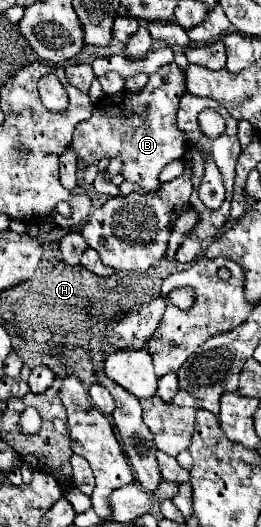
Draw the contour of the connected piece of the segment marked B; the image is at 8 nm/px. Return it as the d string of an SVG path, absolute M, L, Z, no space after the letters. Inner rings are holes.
M172 62L150 76L142 92L104 96L96 104L92 118L80 122L74 130L72 148L78 154L78 168L84 170L104 156L120 156L124 162L120 172L126 180L140 184L144 190L158 190L162 168L186 152L186 134L176 126L176 112L184 92L184 72Z

